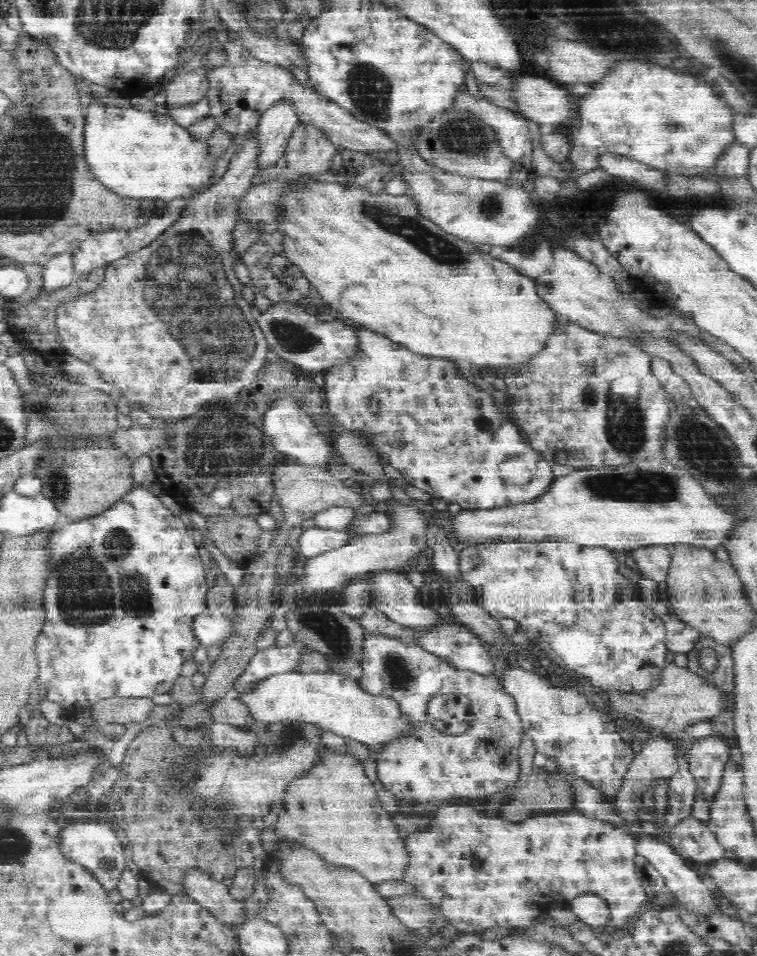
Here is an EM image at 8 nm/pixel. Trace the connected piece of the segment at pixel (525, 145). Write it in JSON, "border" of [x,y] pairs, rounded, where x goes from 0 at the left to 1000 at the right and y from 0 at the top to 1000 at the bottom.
{"border":[[[616,96],[605,100],[600,111],[616,112],[634,118],[637,127],[647,129],[658,137],[663,156],[682,173],[682,183],[668,189],[668,192],[699,194],[704,185],[700,163],[703,136],[696,128],[676,116],[647,108],[639,101],[617,100]]]}

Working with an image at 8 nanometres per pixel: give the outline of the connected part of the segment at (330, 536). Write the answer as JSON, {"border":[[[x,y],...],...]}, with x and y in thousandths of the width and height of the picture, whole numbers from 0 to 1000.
{"border":[[[420,550],[404,552],[394,565],[395,579],[406,583],[423,576],[449,573],[449,571],[456,570],[462,565],[462,559],[458,552],[452,554]]]}

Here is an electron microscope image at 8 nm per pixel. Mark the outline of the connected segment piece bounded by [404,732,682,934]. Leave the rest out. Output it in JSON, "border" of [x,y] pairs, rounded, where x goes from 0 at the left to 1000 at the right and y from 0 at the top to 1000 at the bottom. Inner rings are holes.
{"border":[[[872,767],[867,768],[867,770],[856,769],[852,772],[852,775],[845,778],[844,788],[838,792],[838,795],[830,800],[827,804],[824,816],[822,818],[822,822],[819,822],[819,826],[814,828],[814,831],[804,836],[808,849],[811,849],[812,854],[818,856],[818,859],[808,859],[808,857],[801,857],[798,855],[782,855],[774,854],[774,851],[769,851],[769,849],[748,849],[748,851],[737,850],[737,854],[716,854],[716,856],[703,856],[695,858],[695,860],[690,860],[690,862],[679,862],[679,860],[668,860],[666,856],[647,856],[649,850],[639,851],[639,847],[629,847],[629,843],[621,839],[621,834],[600,834],[585,842],[581,847],[579,847],[579,851],[576,851],[576,862],[571,864],[571,866],[565,866],[560,869],[552,869],[548,871],[540,871],[539,879],[536,879],[536,886],[539,886],[539,892],[544,894],[544,906],[539,908],[539,918],[536,918],[536,923],[550,927],[550,931],[552,931],[552,937],[557,937],[563,939],[563,941],[568,941],[576,947],[579,958],[588,958],[594,962],[596,967],[602,969],[608,976],[624,976],[624,975],[635,975],[642,971],[651,971],[654,969],[676,969],[687,970],[687,969],[697,969],[700,963],[708,958],[712,958],[713,954],[713,946],[719,946],[720,944],[727,944],[729,941],[746,941],[754,942],[756,939],[761,937],[761,934],[768,934],[771,932],[785,932],[801,942],[803,942],[803,947],[806,947],[806,967],[807,971],[823,969],[826,965],[830,965],[836,959],[838,956],[844,957],[845,954],[840,954],[843,950],[845,950],[845,946],[852,948],[852,941],[855,935],[847,930],[845,924],[843,923],[843,917],[838,914],[838,902],[835,902],[835,897],[840,891],[840,881],[843,881],[843,874],[848,872],[848,870],[856,871],[859,867],[859,862],[855,860],[855,857],[860,855],[861,849],[860,846],[851,844],[851,833],[856,831],[856,828],[863,828],[864,824],[869,822],[869,818],[872,816],[881,816],[896,805],[897,802],[897,790],[898,782],[901,781],[901,770],[894,770],[888,767]]]}

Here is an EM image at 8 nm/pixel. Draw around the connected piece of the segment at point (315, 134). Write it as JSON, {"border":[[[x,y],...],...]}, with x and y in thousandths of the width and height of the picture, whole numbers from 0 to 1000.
{"border":[[[394,131],[384,140],[376,165],[380,181],[420,184],[439,176],[446,153],[431,146],[419,134]]]}

